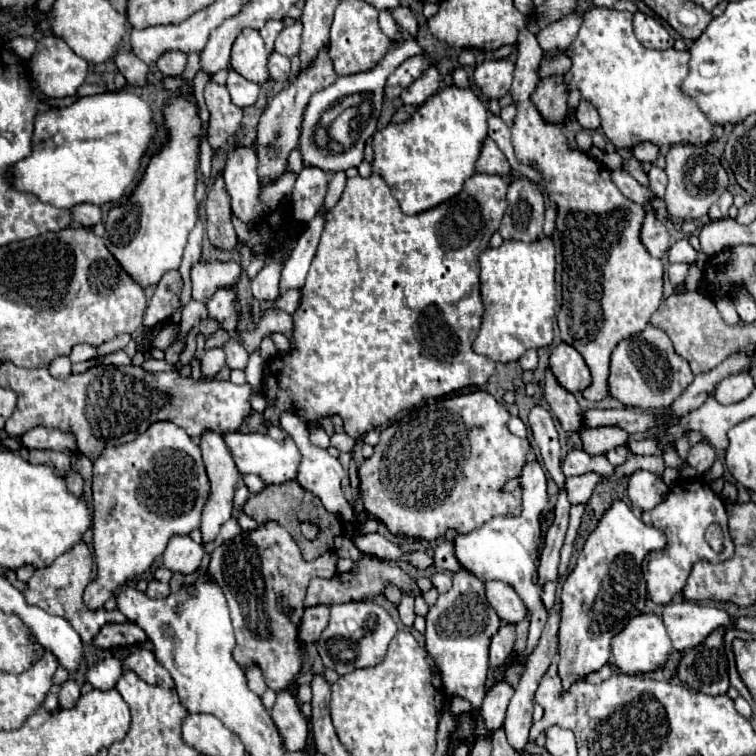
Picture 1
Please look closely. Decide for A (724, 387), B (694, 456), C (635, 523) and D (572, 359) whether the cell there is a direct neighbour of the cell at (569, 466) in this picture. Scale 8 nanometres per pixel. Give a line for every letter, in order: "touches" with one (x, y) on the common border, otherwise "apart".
A: apart
B: apart
C: apart
D: apart

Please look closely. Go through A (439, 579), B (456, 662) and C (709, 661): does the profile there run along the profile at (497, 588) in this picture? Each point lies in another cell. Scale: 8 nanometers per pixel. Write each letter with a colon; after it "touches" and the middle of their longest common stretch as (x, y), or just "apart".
A: apart
B: touches (491, 605)
C: apart

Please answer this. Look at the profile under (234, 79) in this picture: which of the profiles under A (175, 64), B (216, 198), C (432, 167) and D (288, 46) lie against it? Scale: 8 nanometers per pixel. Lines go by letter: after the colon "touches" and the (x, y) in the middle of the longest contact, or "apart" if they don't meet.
A: apart
B: apart
C: apart
D: apart

